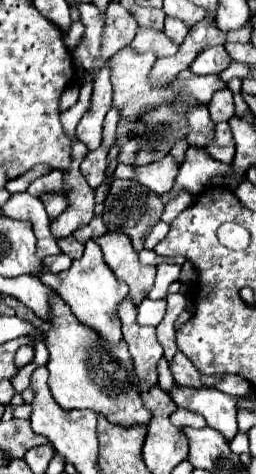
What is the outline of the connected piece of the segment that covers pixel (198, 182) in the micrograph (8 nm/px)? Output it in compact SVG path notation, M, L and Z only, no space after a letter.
M190 146L188 152L186 152L184 162L180 166L180 174L176 178L174 188L170 192L162 194L160 200L164 200L168 204L170 198L176 198L176 194L180 194L182 190L196 196L196 194L200 194L206 188L206 184L210 182L212 176L216 176L216 174L230 174L230 172L232 172L232 164L216 162L202 148Z

